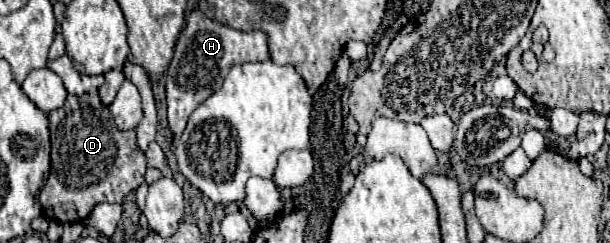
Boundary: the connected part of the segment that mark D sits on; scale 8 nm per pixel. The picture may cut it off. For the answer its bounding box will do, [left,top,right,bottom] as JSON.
[39,93,145,223]

